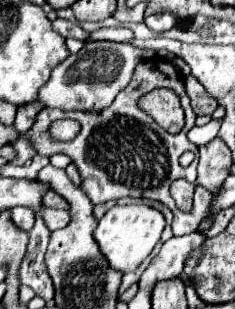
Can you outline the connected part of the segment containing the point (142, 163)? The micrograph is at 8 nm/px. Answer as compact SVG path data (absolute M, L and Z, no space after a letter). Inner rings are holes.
M160 58L148 60L144 64L140 64L134 72L132 82L116 96L116 100L112 102L112 106L104 108L102 112L62 112L62 110L52 110L52 108L44 108L42 116L36 118L36 124L22 132L18 138L26 138L30 142L30 146L42 154L42 156L52 156L52 154L66 154L70 156L72 164L76 164L80 178L82 178L82 192L90 198L90 202L96 204L104 204L108 200L118 200L124 196L132 196L132 198L150 198L150 200L158 200L164 206L168 206L174 212L174 236L184 236L190 232L196 232L200 220L208 214L210 208L210 192L201 186L196 186L194 191L194 203L192 212L184 214L174 206L174 200L170 198L168 186L176 180L176 178L184 178L188 182L196 182L197 166L199 161L199 150L188 142L186 132L194 126L196 114L190 106L190 98L184 90L180 72L176 72L176 68ZM154 88L170 88L174 90L180 100L182 100L182 108L186 110L186 124L178 134L170 134L164 128L160 128L148 114L144 114L138 108L138 98L142 94L146 94L148 90ZM56 118L76 118L82 126L80 134L76 136L76 140L72 142L54 142L48 138L46 130L50 126L50 122L54 122ZM192 150L195 159L188 168L178 164L178 158L182 152Z

